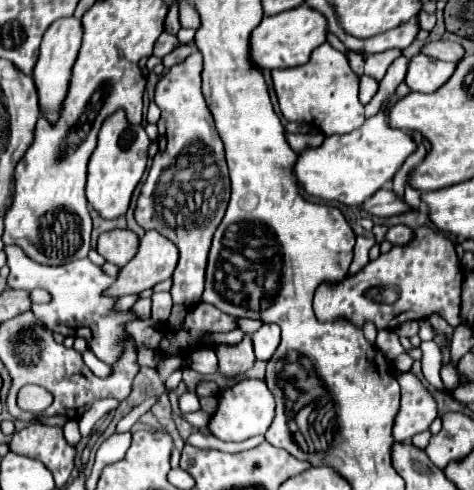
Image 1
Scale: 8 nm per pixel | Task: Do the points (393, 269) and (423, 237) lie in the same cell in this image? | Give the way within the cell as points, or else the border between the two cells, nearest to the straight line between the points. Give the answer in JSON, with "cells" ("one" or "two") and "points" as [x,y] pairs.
{"cells":"one","points":[[409,254]]}

